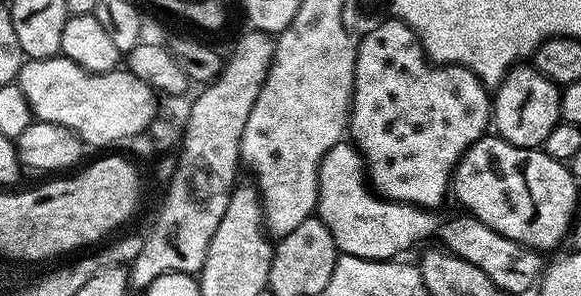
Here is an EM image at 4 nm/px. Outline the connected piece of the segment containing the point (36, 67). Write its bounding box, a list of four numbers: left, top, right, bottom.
[17,56,157,148]

